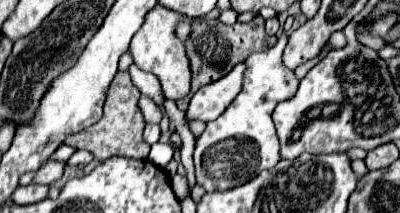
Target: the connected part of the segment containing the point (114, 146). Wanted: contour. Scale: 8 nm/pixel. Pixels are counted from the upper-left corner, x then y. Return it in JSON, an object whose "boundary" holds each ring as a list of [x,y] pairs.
{"boundary":[[[120,72],[109,86],[107,100],[103,106],[103,118],[97,124],[89,126],[87,130],[67,138],[65,142],[73,148],[89,150],[99,162],[103,162],[111,156],[127,156],[127,158],[135,158],[135,160],[147,158],[151,146],[141,138],[143,128],[145,128],[145,120],[143,120],[143,114],[137,106],[140,96],[141,93],[132,83],[129,72]]]}

